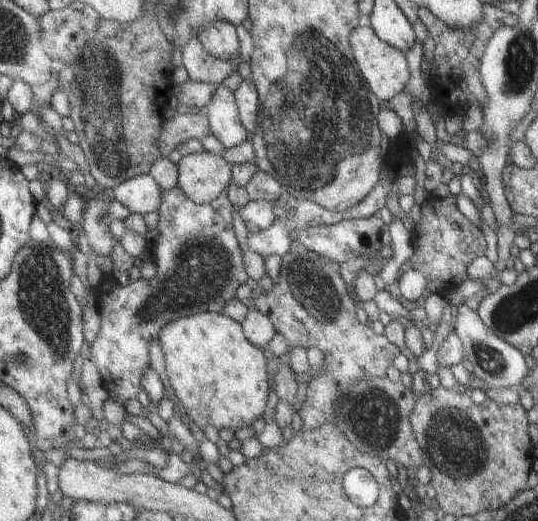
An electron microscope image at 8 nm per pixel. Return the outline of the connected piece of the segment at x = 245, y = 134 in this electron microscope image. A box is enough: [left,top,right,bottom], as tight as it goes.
[206,82,249,148]

